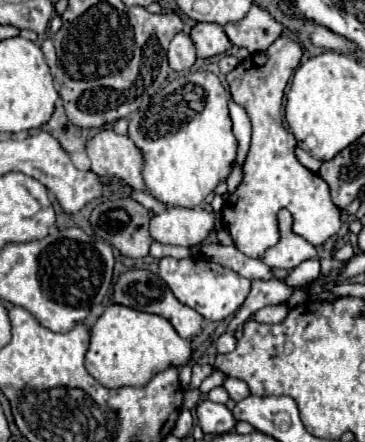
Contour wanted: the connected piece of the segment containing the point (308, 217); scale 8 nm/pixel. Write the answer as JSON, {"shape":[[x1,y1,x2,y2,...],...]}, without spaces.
{"shape":[[282,35,266,51,250,55,226,75,232,99,248,113,252,121,252,143,242,165,242,181,222,207,222,225,230,231,234,245,244,255,254,259,260,259,266,249,280,241,280,209,288,209,292,213,292,231,312,245,322,245,340,229,340,211,330,199,326,181,318,173,308,171,296,159,294,149,298,143,282,125,284,89,294,69,300,65,300,59,302,47,294,39]]}

